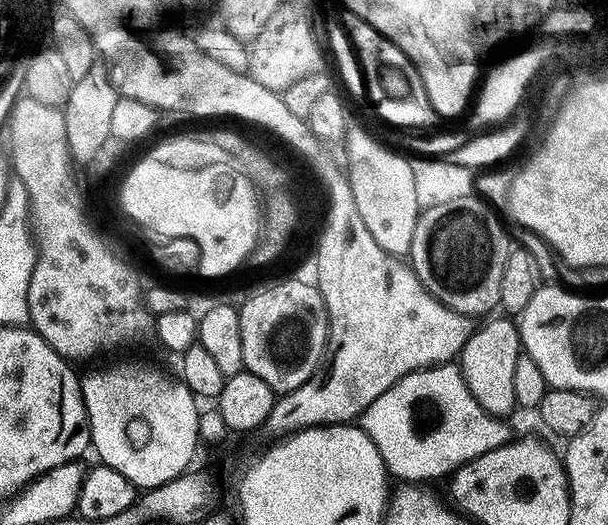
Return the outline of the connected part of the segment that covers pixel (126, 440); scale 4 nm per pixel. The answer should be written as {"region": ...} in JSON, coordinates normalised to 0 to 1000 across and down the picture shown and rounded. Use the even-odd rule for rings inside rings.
{"region":[[[196,690],[173,701],[150,705],[141,714],[137,712],[132,722],[132,743],[135,747],[137,771],[141,777],[143,808],[148,811],[150,850],[158,857],[163,876],[181,888],[183,893],[192,895],[194,901],[204,903],[222,928],[232,933],[247,933],[273,916],[299,905],[316,884],[317,869],[324,850],[327,850],[327,787],[329,771],[317,754],[316,747],[301,731],[293,718],[283,720],[268,705],[248,697],[238,690]]]}

